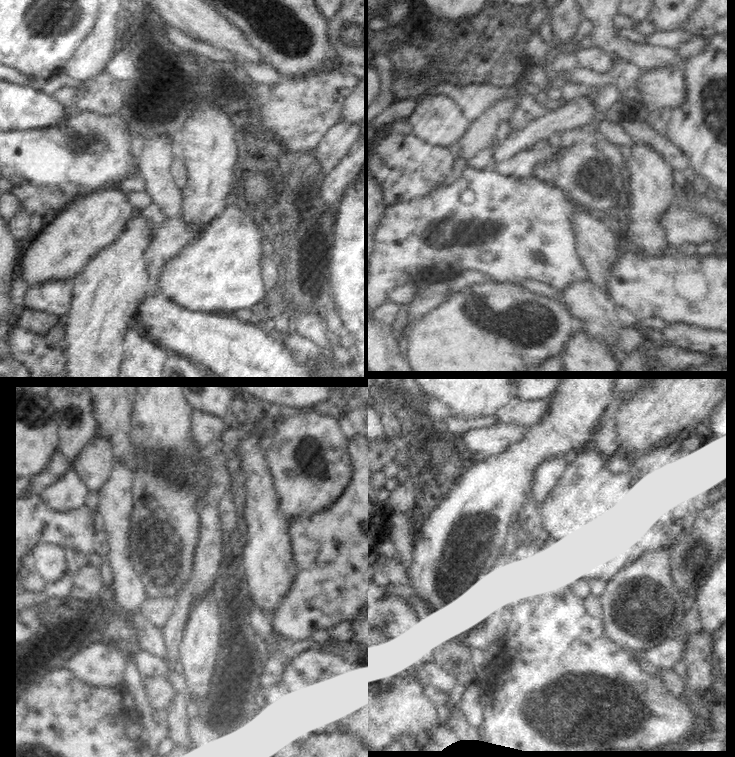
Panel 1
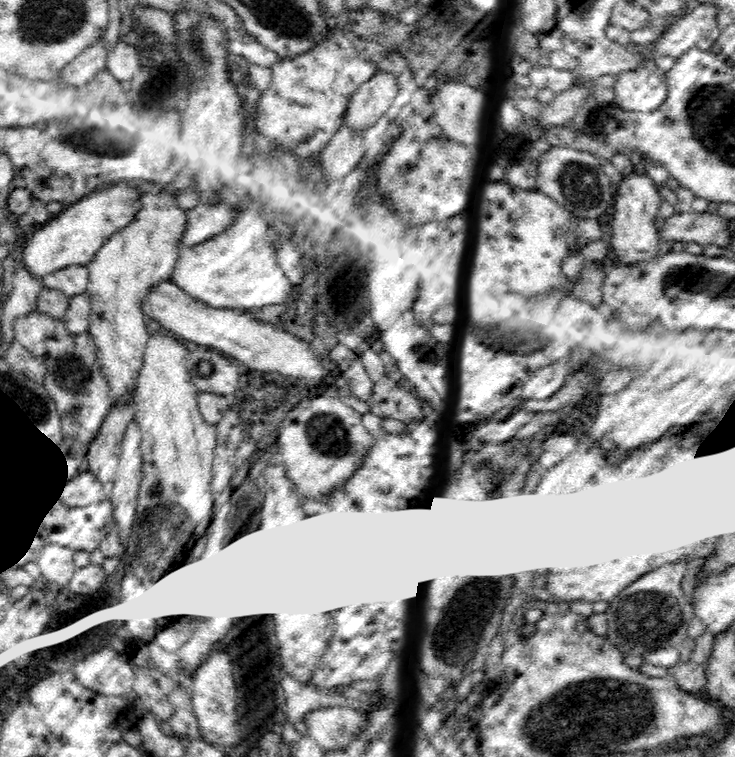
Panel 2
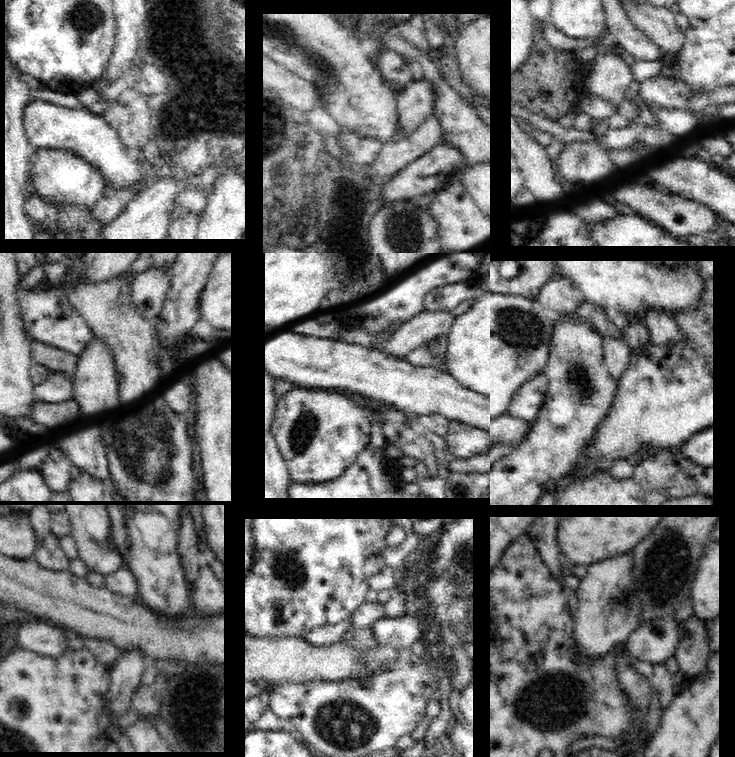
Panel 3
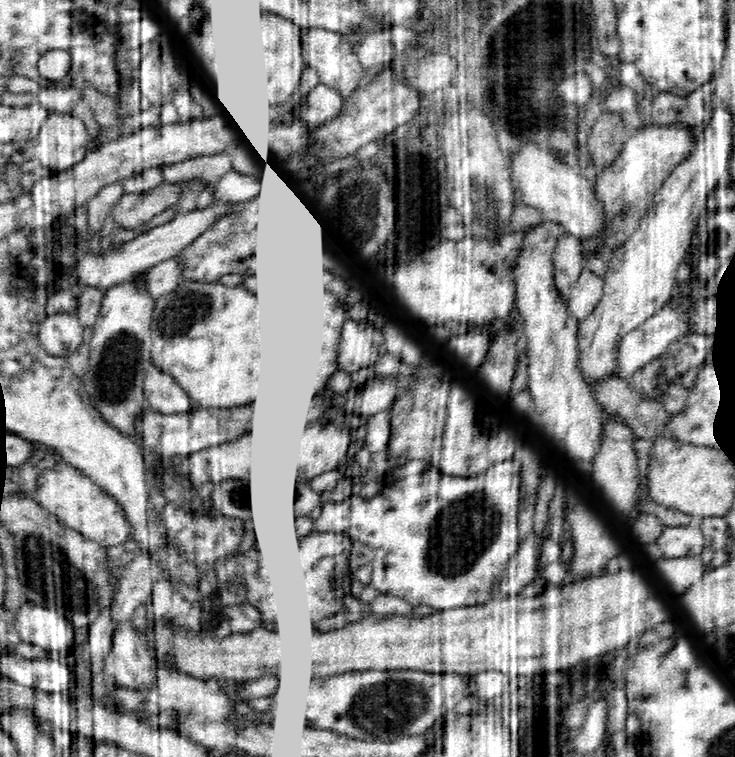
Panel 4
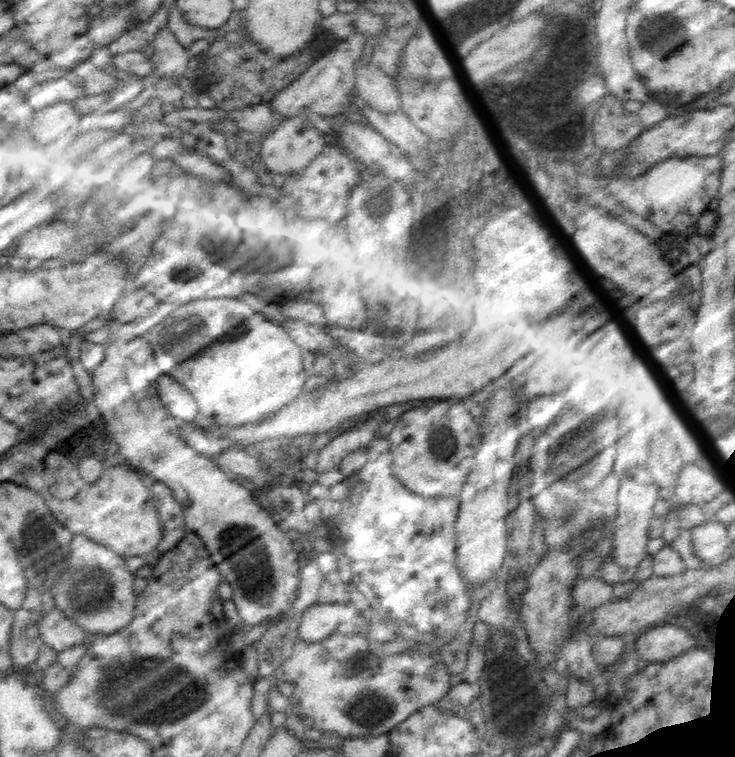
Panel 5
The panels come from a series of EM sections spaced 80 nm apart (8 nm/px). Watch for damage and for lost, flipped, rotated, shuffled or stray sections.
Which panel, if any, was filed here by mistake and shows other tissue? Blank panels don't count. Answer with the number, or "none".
none

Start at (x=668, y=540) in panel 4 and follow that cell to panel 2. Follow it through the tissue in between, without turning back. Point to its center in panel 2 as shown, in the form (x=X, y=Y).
(x=83, y=492)

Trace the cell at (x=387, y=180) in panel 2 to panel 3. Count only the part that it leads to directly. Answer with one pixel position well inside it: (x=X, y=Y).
(x=463, y=226)

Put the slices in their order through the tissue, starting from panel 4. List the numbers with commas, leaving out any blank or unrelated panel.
4, 3, 5, 1, 2

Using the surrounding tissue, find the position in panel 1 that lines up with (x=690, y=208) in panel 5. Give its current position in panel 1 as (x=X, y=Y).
(x=28, y=183)

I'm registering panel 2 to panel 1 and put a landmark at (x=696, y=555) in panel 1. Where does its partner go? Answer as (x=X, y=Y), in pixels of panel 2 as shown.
(x=702, y=572)

